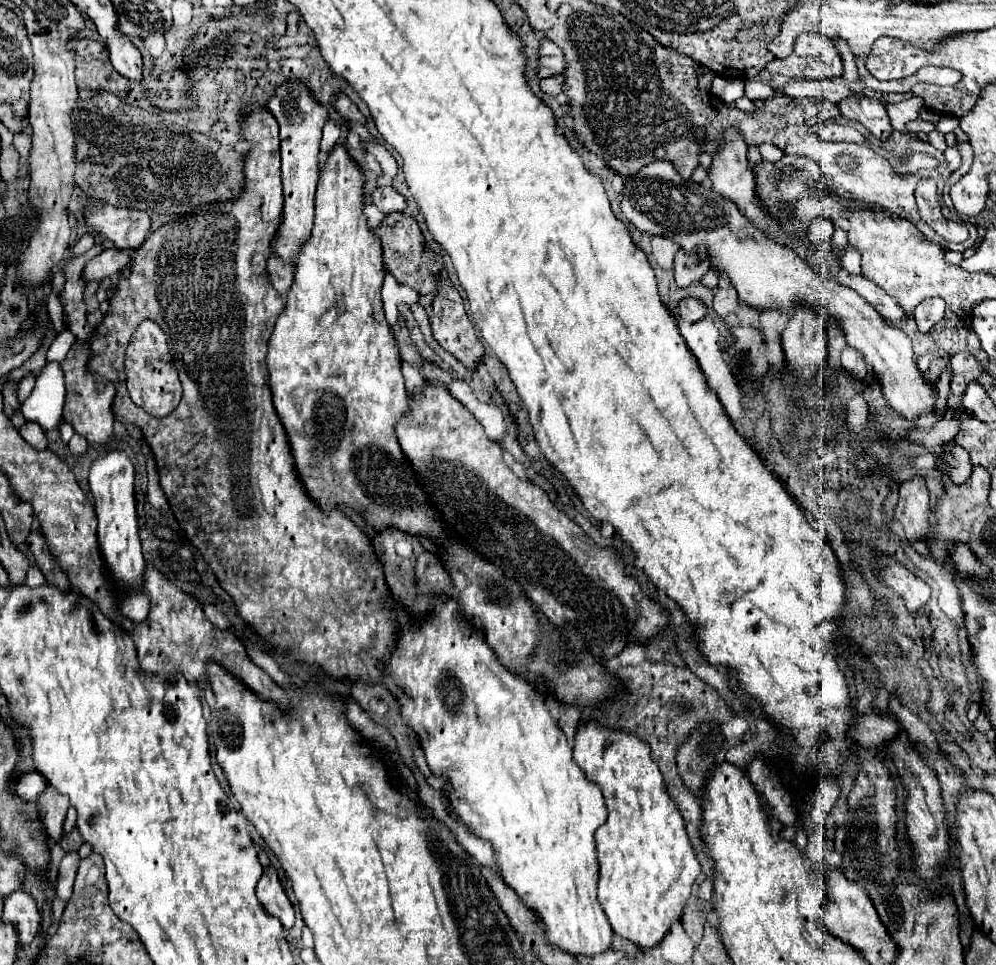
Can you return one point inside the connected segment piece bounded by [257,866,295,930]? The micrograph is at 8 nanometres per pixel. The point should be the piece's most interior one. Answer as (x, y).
(270, 892)

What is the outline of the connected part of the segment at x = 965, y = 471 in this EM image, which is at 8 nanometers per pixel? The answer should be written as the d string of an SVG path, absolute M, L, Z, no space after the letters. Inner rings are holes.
M953 446L951 452L937 452L937 472L941 472L945 478L949 478L955 486L967 484L971 478L973 464L969 464L969 454L961 446Z

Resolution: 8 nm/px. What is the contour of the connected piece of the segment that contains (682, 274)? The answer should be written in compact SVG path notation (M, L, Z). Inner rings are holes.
M685 252L675 254L675 282L679 288L687 288L693 282L701 280L701 276L707 272L707 264L697 264L695 258L685 256Z

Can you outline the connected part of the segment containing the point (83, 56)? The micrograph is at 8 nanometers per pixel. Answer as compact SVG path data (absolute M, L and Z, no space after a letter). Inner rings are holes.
M77 38L69 48L75 50L75 76L79 98L95 98L99 94L113 94L117 98L129 96L129 80L119 76L109 64L103 40Z

